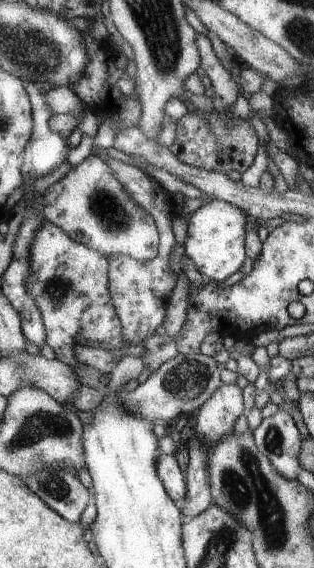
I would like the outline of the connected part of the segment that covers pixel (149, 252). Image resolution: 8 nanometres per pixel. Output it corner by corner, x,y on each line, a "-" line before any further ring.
89,156
46,190
44,216
68,236
105,256
129,256
148,262
159,256
160,232
155,220
124,190
108,162

